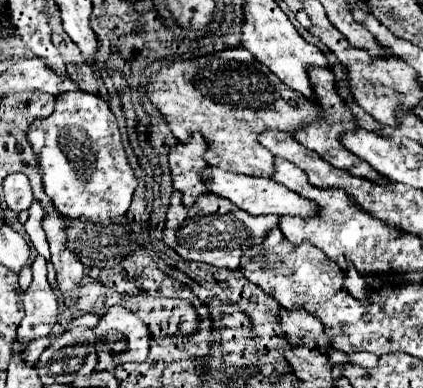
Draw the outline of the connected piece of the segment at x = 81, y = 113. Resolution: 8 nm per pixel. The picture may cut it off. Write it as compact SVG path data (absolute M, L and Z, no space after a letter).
M68 91L58 95L54 113L46 119L34 119L28 125L26 137L28 137L28 143L32 145L38 169L42 173L44 191L52 199L54 207L62 217L76 217L76 219L100 223L100 221L124 215L128 211L132 193L138 187L138 179L134 175L134 169L128 163L116 117L110 111L108 103L102 103L98 95L84 93L84 91Z

